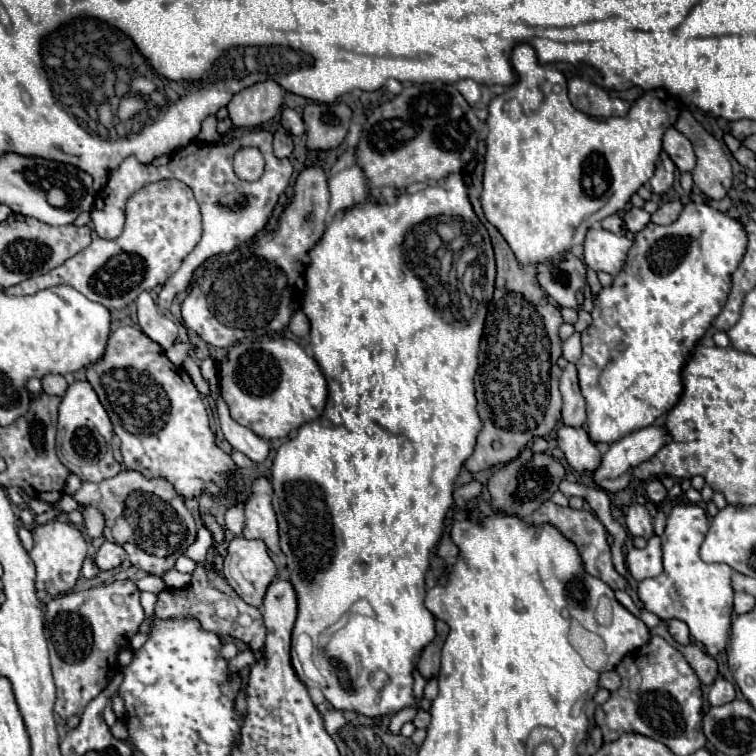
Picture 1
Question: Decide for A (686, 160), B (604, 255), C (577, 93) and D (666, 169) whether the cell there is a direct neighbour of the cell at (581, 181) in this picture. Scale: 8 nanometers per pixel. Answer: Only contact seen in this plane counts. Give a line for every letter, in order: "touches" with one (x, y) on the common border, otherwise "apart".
A: touches (662, 136)
B: touches (586, 233)
C: touches (586, 112)
D: touches (655, 167)

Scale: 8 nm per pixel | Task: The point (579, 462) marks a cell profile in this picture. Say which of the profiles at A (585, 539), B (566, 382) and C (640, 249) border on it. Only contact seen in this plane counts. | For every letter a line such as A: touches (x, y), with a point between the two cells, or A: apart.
A: apart
B: touches (571, 426)
C: touches (590, 438)

